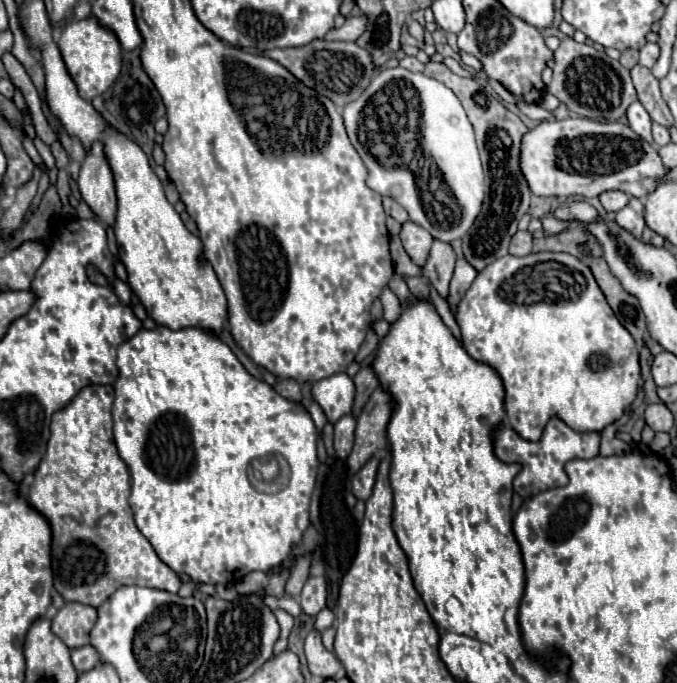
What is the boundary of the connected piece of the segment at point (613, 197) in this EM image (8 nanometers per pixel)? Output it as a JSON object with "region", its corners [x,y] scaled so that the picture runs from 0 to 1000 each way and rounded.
{"region":[[[892,280],[889,286],[883,286],[883,291],[898,312],[910,312],[928,297],[931,288],[922,280]]]}

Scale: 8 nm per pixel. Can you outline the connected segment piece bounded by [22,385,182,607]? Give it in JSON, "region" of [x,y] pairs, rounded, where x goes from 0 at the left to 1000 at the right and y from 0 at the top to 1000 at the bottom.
{"region":[[[127,564],[115,578],[92,599],[77,608],[74,643],[68,666],[53,687],[53,693],[35,701],[34,716],[38,734],[47,745],[65,754],[77,772],[77,839],[80,862],[97,880],[115,880],[124,886],[151,886],[174,859],[204,857],[230,859],[251,868],[263,868],[266,845],[239,818],[233,818],[222,792],[204,777],[195,745],[189,739],[192,728],[192,693],[186,678],[177,672],[165,637],[165,564]]]}

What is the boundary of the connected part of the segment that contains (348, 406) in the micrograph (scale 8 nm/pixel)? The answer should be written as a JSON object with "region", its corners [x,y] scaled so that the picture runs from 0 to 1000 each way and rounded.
{"region":[[[496,546],[464,561],[464,584],[479,599],[487,619],[496,619],[505,608],[520,605],[523,558],[514,546]]]}

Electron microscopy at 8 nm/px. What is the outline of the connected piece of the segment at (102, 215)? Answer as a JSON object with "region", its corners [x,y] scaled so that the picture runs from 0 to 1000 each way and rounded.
{"region":[[[148,209],[136,212],[136,218],[130,221],[121,239],[115,274],[118,274],[121,291],[133,300],[142,321],[154,329],[168,329],[171,324],[168,259]]]}

